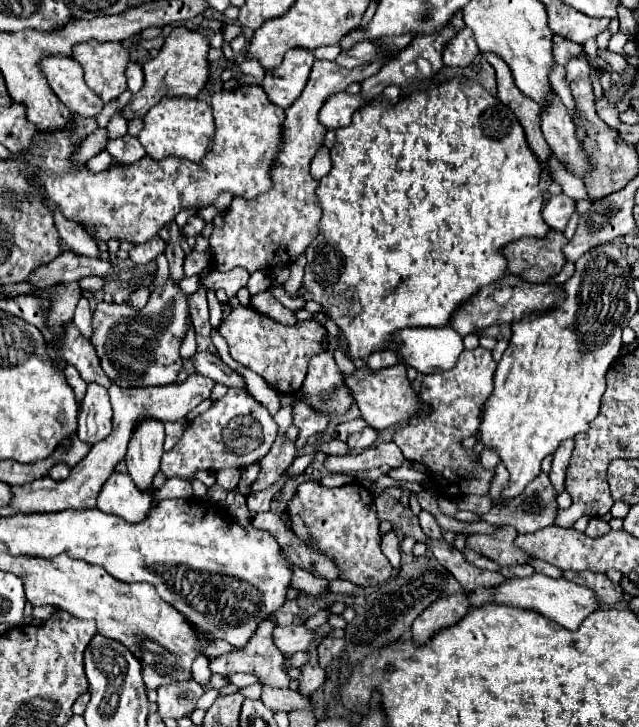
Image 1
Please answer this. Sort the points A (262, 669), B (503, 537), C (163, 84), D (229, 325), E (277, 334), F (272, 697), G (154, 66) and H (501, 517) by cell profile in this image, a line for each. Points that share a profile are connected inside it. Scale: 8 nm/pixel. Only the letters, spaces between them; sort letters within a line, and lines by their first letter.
A
B
C G
D E
F
H

